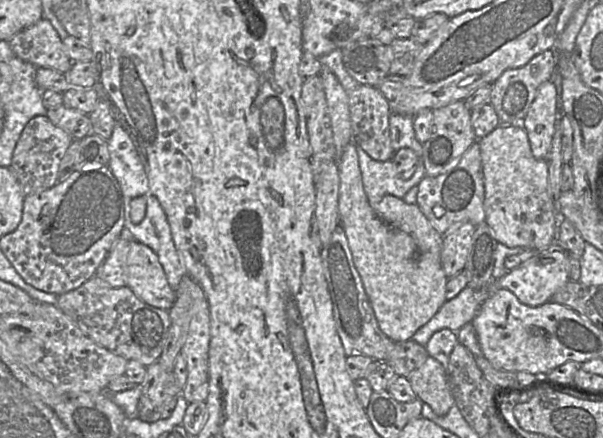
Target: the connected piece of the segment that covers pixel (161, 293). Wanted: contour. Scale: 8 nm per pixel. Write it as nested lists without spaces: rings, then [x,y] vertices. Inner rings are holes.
[[[129,238],[126,261],[126,285],[144,303],[169,310],[176,291],[168,283],[156,253],[147,245]]]

